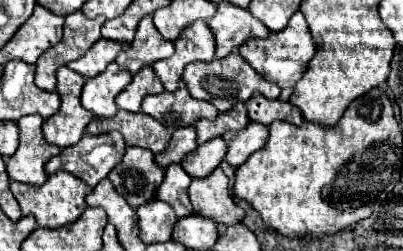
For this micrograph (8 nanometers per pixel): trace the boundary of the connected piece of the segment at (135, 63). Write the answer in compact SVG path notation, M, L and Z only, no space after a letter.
M146 16L136 30L136 36L128 50L122 50L116 56L116 62L124 66L130 74L136 74L142 66L154 64L156 60L168 58L174 54L174 42L160 36L152 16Z

